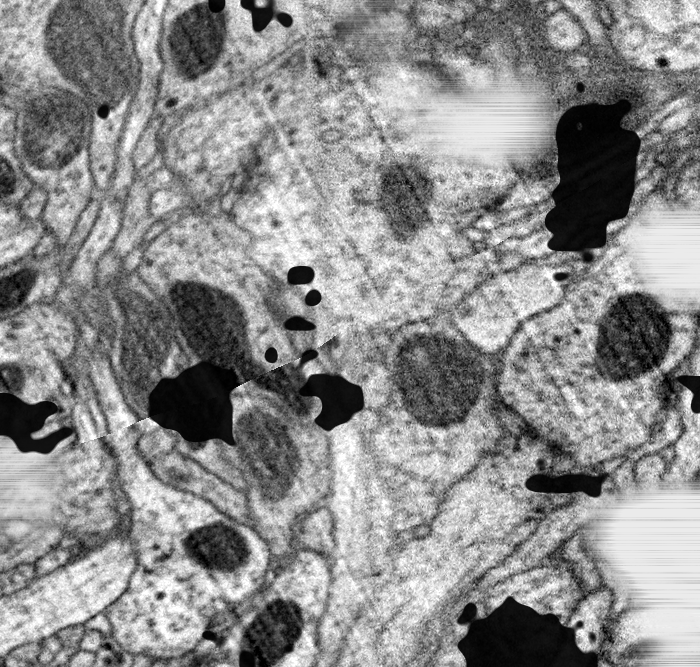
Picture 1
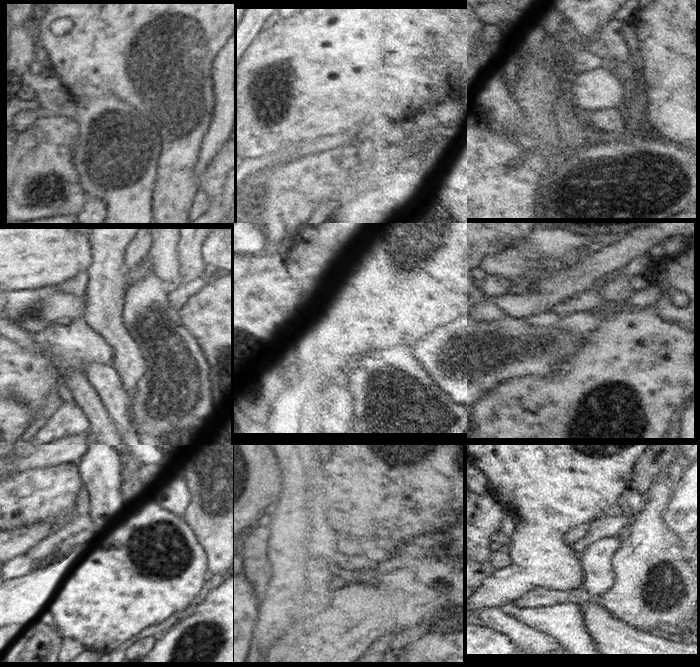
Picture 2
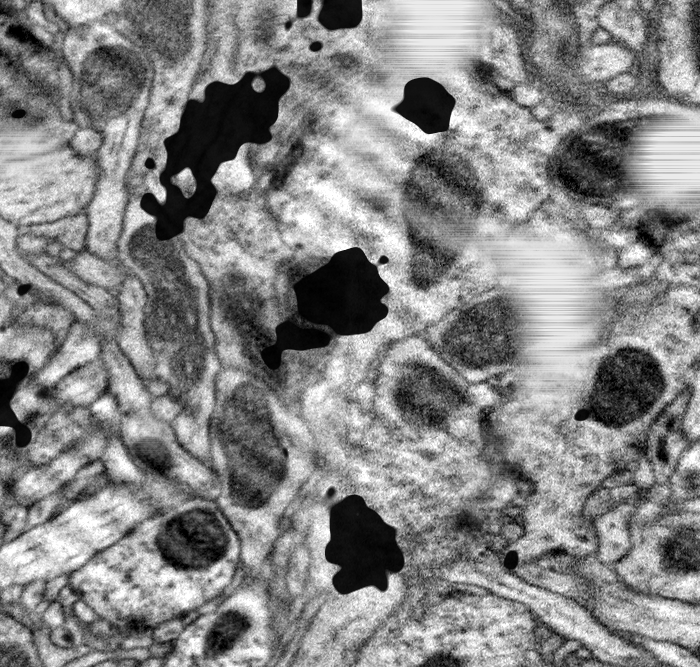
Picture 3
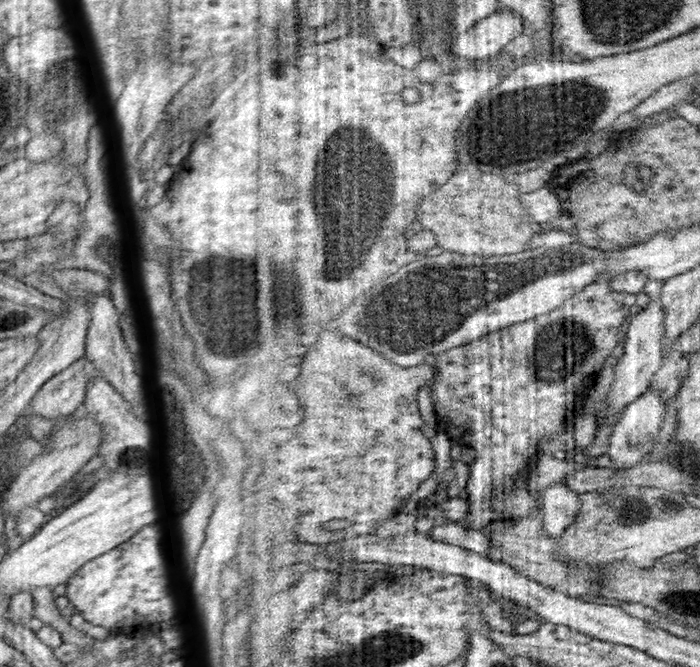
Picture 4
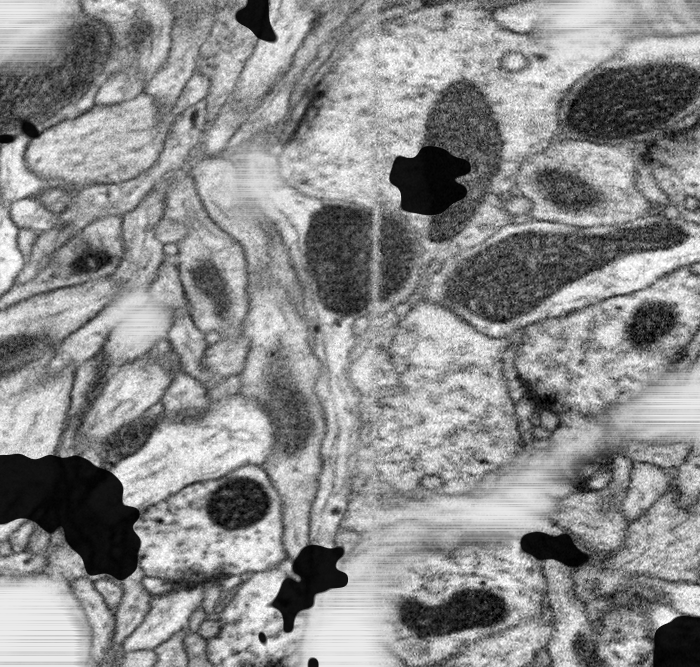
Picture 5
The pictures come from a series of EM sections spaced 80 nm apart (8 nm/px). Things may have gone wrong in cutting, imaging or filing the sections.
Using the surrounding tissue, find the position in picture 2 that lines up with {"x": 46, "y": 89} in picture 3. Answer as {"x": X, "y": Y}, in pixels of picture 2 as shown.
{"x": 57, "y": 146}

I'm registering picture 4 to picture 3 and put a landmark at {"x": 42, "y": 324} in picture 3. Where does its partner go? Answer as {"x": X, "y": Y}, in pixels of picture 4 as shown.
{"x": 0, "y": 347}

